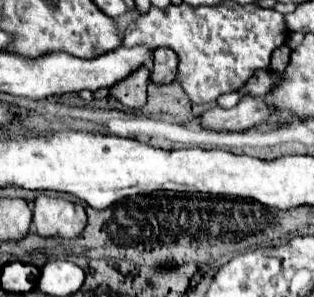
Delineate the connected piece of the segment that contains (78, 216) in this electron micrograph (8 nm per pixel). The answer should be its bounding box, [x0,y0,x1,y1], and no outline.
[33,195,87,239]

